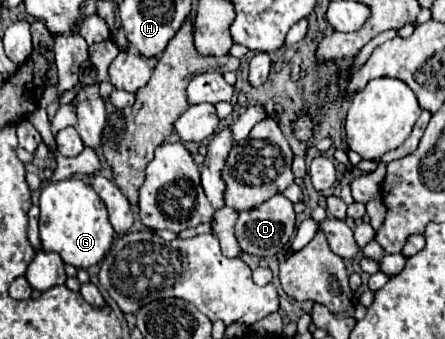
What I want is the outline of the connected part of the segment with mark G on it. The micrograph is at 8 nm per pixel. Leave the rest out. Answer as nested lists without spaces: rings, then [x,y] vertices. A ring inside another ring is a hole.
[[[78,178],[50,182],[40,192],[40,238],[46,252],[56,252],[66,264],[90,268],[106,256],[114,242],[114,228],[108,222],[102,198]]]

